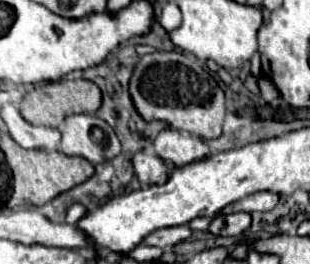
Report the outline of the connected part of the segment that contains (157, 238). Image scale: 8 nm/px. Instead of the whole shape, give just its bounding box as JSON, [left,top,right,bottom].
[142,224,190,248]

